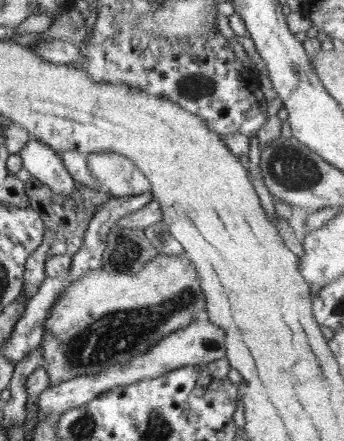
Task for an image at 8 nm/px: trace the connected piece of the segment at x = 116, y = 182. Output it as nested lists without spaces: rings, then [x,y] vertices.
[[[97,151],[85,155],[90,176],[115,198],[150,193],[149,180],[123,155]]]

